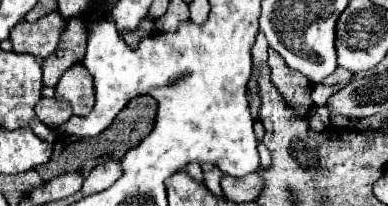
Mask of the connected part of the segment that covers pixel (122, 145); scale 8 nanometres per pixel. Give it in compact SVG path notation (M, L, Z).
M139 96L135 100L131 100L113 120L113 124L103 130L99 136L95 138L77 138L77 136L59 136L53 144L53 156L51 162L47 162L47 166L39 166L37 172L41 174L43 182L49 182L57 176L63 176L67 172L79 172L85 174L85 178L89 176L89 172L105 160L121 160L125 156L127 150L135 148L151 130L155 124L155 116L157 116L157 102L151 96Z

